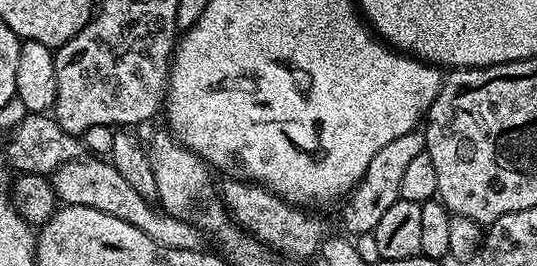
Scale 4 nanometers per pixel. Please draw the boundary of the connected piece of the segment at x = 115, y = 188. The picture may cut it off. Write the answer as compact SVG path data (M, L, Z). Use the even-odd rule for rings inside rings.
M81 158L74 162L66 162L58 171L53 172L50 179L56 191L57 201L61 205L90 206L90 210L102 210L102 214L114 214L114 218L122 218L122 222L130 222L130 226L138 226L142 234L146 234L163 248L170 250L197 250L201 247L202 233L196 225L177 216L169 216L153 201L142 198L138 190L126 183L126 178L114 170L107 159L88 160Z

